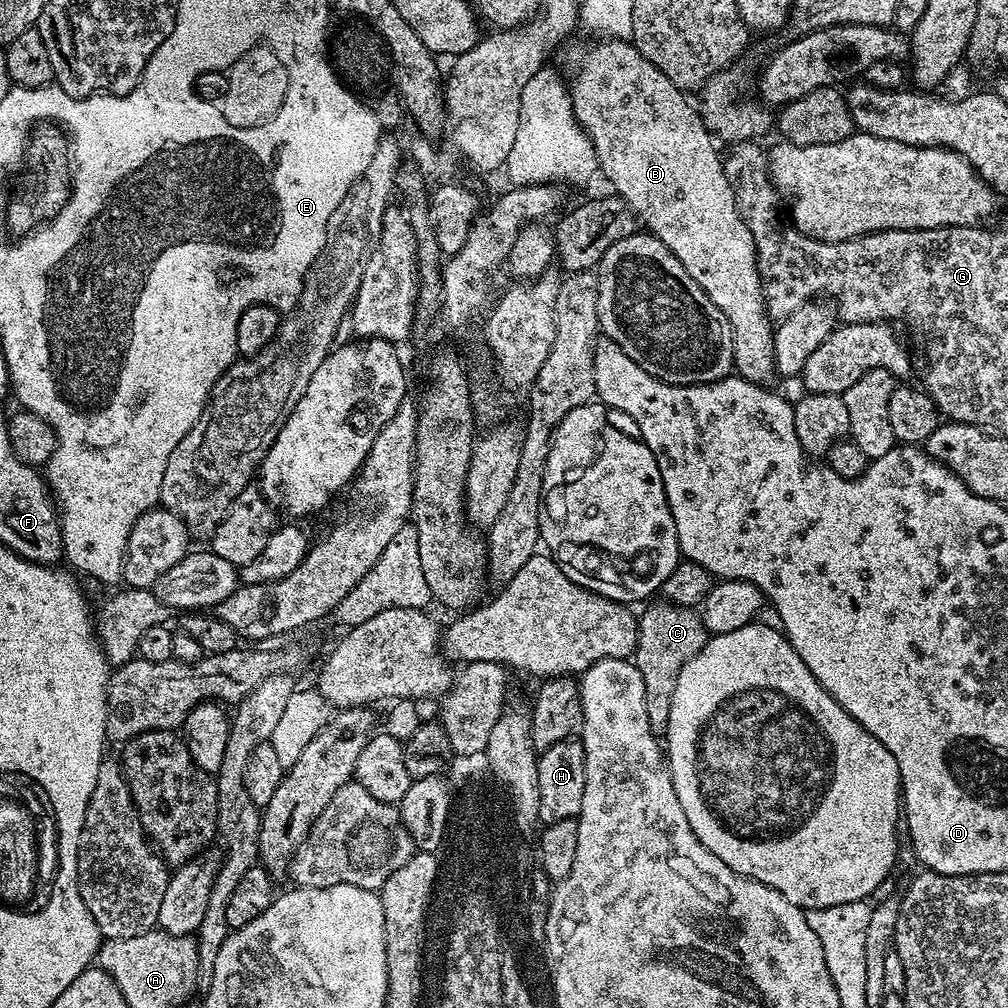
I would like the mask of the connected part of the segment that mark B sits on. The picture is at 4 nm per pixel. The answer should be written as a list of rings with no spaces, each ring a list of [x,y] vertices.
[[[600,38],[597,41],[597,44],[590,45],[577,58],[576,69],[572,72],[572,80],[570,79],[570,95],[572,98],[572,112],[576,116],[576,121],[584,127],[596,151],[596,162],[599,171],[602,173],[602,176],[604,172],[605,178],[612,183],[611,191],[615,195],[621,196],[632,207],[632,211],[638,217],[639,223],[651,235],[656,236],[658,242],[662,242],[662,246],[666,246],[666,250],[670,250],[670,254],[674,254],[674,258],[678,258],[678,262],[682,262],[682,266],[686,266],[686,274],[690,274],[690,278],[694,278],[694,282],[698,282],[698,286],[702,286],[702,290],[710,298],[710,302],[714,302],[714,306],[718,306],[726,314],[726,318],[732,327],[732,335],[736,341],[735,371],[744,380],[765,386],[771,385],[773,383],[771,380],[774,378],[777,379],[778,376],[776,360],[774,358],[774,324],[768,315],[768,310],[764,303],[764,285],[760,282],[760,271],[756,265],[754,238],[750,234],[746,222],[740,217],[740,211],[736,205],[736,189],[732,181],[726,178],[722,152],[716,149],[717,141],[704,124],[697,105],[693,101],[691,104],[684,97],[687,96],[685,89],[679,88],[674,82],[670,82],[670,78],[666,78],[666,74],[662,74],[662,70],[658,70],[658,66],[654,66],[654,62],[647,60],[636,49],[635,44],[628,40],[618,40],[615,38]]]

